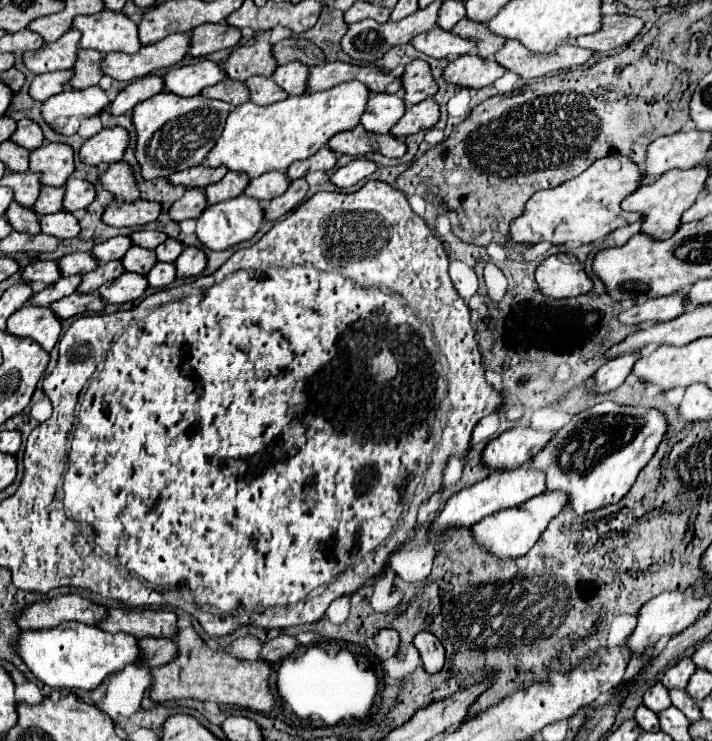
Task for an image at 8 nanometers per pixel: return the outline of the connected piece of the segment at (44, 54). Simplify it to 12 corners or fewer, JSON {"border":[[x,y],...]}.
{"border":[[78,30],[24,52],[34,72],[70,70],[78,52]]}

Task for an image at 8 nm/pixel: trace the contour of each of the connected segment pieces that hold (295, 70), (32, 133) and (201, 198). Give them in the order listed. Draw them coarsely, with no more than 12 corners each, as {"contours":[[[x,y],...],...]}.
{"contours":[[[290,62],[272,78],[288,96],[304,94],[308,68]],[[20,120],[10,142],[34,150],[44,136],[32,120]],[[186,190],[168,214],[174,222],[198,218],[206,208],[204,192]]]}

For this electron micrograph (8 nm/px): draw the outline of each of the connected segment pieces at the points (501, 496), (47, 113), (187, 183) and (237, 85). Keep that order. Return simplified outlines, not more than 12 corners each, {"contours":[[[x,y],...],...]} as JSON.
{"contours":[[[522,464],[454,494],[430,532],[546,492],[546,472]],[[98,86],[64,90],[42,104],[54,132],[72,136],[108,104]],[[206,164],[176,172],[168,178],[174,186],[200,188],[222,180],[226,168]],[[224,78],[204,88],[202,96],[230,106],[250,100],[244,82]]]}

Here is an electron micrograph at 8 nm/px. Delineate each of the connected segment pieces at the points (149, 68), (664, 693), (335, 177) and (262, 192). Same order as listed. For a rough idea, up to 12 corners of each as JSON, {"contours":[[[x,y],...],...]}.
{"contours":[[[172,34],[134,56],[102,56],[102,74],[130,82],[174,66],[190,38]],[[656,682],[644,694],[648,710],[670,708],[668,690]],[[352,160],[330,176],[338,188],[350,188],[368,178],[376,164]],[[284,172],[250,180],[244,194],[260,202],[282,196],[288,188]]]}

